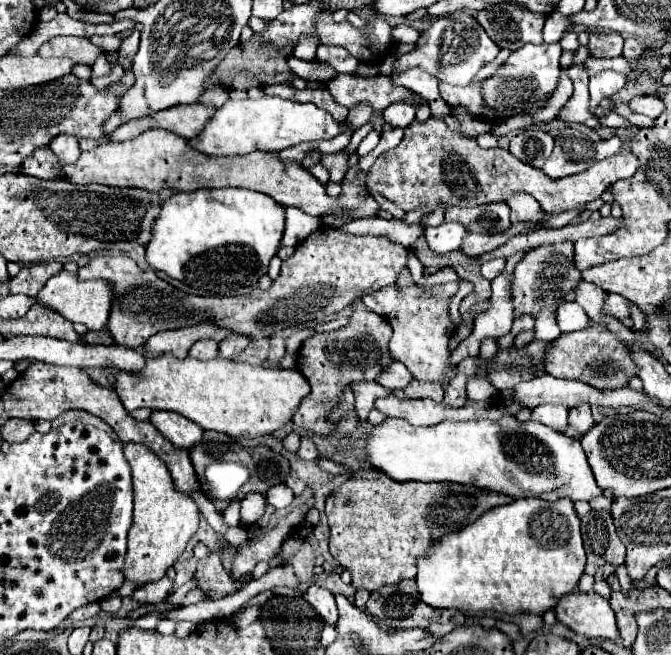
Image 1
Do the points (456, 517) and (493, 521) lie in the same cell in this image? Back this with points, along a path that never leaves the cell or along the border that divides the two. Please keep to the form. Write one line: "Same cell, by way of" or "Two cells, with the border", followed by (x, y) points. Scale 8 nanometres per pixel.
Two cells, with the border (430, 547), (433, 541), (437, 541), (443, 535), (461, 530), (476, 522), (478, 518), (488, 513), (488, 510), (512, 503), (515, 499)

